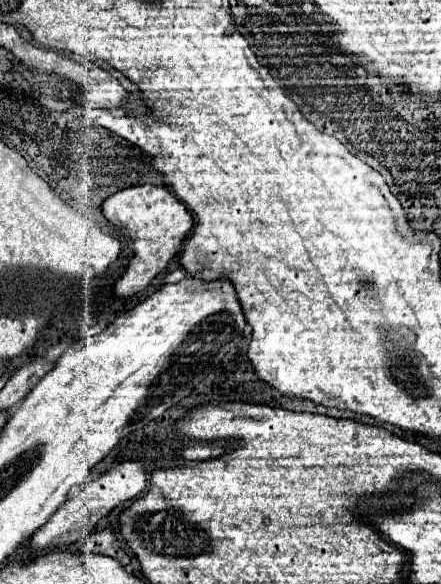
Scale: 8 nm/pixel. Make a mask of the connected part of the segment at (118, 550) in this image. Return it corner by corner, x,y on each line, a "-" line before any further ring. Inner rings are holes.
111,527
105,529
97,529
95,533
91,533
89,537
83,539
81,545
83,551
91,551
91,553
101,553
101,555
109,555
113,559
117,559
119,563
127,565
129,563
129,555
123,551
121,541
117,539
117,535
113,533

